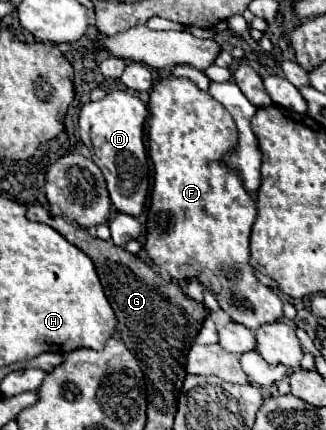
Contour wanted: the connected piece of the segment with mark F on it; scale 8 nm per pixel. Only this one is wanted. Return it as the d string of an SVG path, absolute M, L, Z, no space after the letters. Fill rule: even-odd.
M162 79L150 93L150 129L148 129L150 159L154 163L154 189L152 205L146 221L146 249L158 271L166 271L170 279L180 281L198 277L202 285L210 287L220 307L248 329L256 329L256 351L272 365L284 363L286 367L300 367L302 349L294 333L294 327L276 321L282 317L282 299L270 287L262 285L250 267L249 239L252 223L256 219L256 205L242 187L240 179L226 169L222 155L236 145L236 125L228 111L212 99L206 91L200 91L188 79Z

